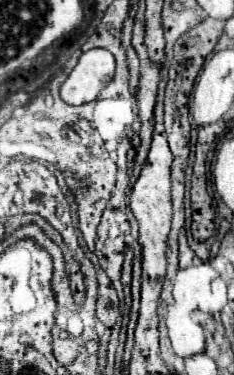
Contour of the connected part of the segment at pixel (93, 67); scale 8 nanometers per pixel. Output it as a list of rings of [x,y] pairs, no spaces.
[[[90,49],[82,53],[78,65],[72,69],[60,95],[68,105],[82,105],[94,101],[98,93],[112,81],[116,69],[114,55],[106,49]]]

